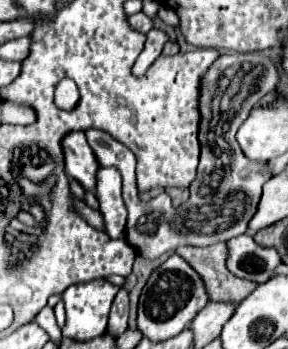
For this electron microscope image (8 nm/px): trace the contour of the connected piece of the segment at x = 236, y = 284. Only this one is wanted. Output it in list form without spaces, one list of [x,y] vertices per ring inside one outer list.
[[[212,244],[212,246],[180,246],[176,250],[192,268],[202,276],[208,296],[214,302],[242,302],[254,288],[250,280],[236,278],[226,268],[226,244]]]

